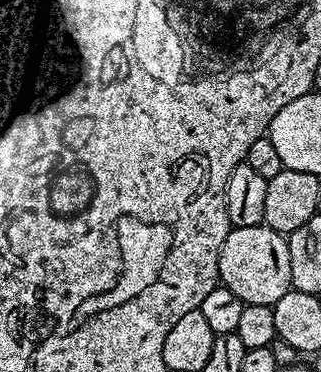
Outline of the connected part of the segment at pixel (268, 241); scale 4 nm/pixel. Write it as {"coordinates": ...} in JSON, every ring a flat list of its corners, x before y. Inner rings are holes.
{"coordinates":[[247,226,246,228,233,228,227,234,227,238,221,247,219,254,219,274,221,275,220,283,227,289,231,290,231,294,235,294,235,298,239,298,242,304,268,304,272,305,279,302,279,298,283,298,283,294,287,294,291,290,291,254,289,253,288,239,282,233,271,230,264,226]]}

